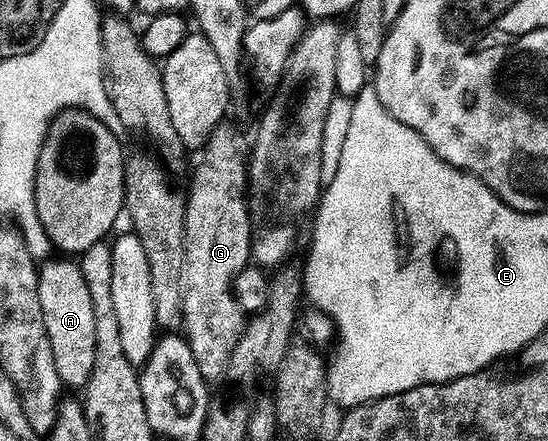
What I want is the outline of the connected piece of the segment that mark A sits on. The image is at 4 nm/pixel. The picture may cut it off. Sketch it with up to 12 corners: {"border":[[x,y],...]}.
{"border":[[82,265],[37,273],[43,326],[66,389],[95,366],[95,310]]}

